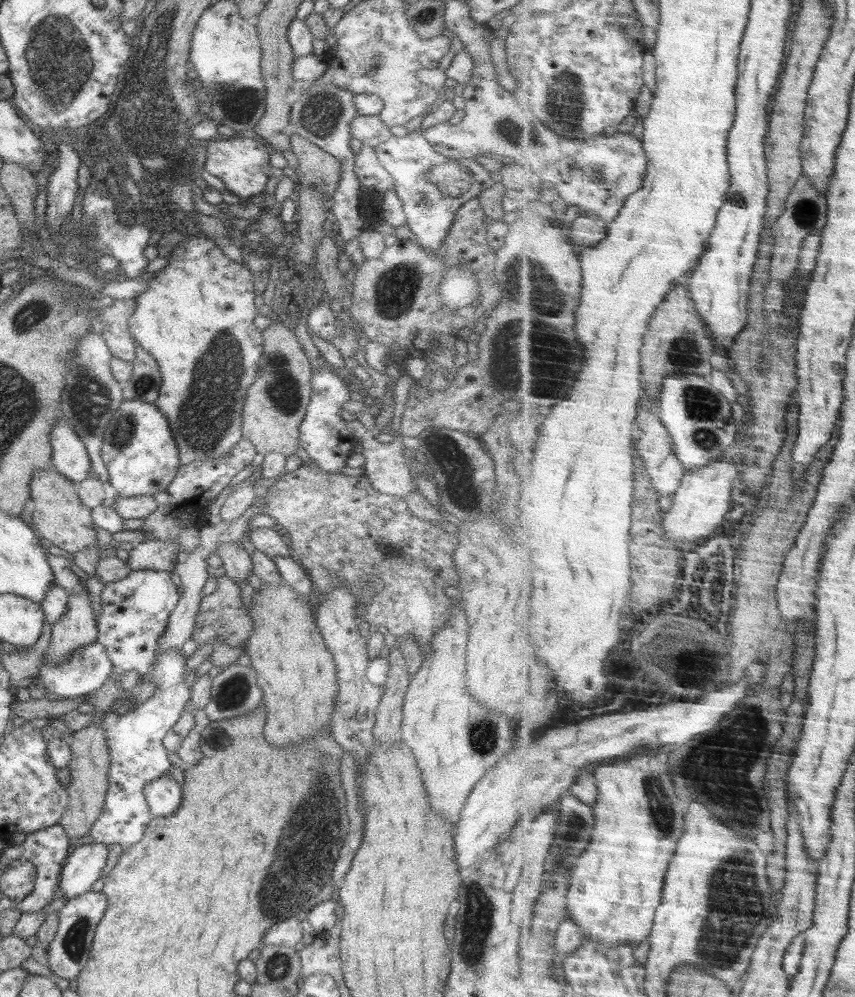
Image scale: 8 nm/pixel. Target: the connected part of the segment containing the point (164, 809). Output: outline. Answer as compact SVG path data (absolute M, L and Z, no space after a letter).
M160 776L148 783L143 793L154 817L174 814L182 802L181 786L169 776Z

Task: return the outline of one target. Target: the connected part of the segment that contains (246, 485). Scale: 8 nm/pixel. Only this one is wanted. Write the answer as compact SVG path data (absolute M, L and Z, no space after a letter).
M260 466L253 470L253 473L246 480L239 482L232 487L228 497L219 503L221 518L231 521L238 518L244 511L255 502L258 496L254 491L254 482L262 478Z

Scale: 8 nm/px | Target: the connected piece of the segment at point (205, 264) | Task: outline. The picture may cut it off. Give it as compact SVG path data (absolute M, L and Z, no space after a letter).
M198 234L194 239L186 239L172 250L170 261L159 271L156 271L154 278L147 282L148 288L146 292L142 292L136 297L136 307L132 316L128 319L129 331L132 333L136 342L147 350L158 363L163 383L160 385L159 395L155 405L165 414L166 420L169 422L172 430L172 438L178 447L180 462L187 465L204 459L217 459L225 457L232 447L238 445L242 440L242 411L246 398L246 391L254 382L257 368L264 354L264 339L261 330L254 325L254 318L258 314L259 309L256 308L253 300L255 298L255 290L253 282L255 277L248 270L247 265L238 263L230 257L227 257L215 242L211 241L207 236Z

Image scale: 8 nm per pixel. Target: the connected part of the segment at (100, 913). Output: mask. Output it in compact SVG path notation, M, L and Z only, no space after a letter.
M88 891L80 896L68 899L62 909L57 913L58 928L54 938L47 948L48 968L55 974L54 979L77 978L84 965L89 960L89 952L93 945L96 927L104 917L107 908L107 898L102 892Z

